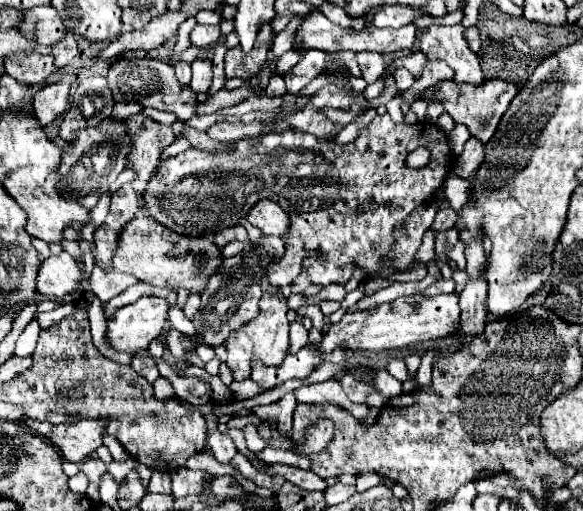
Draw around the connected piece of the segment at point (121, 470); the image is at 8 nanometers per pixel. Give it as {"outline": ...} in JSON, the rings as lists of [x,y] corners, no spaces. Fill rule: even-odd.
{"outline":[[[129,458],[126,462],[112,461],[107,465],[107,472],[109,472],[114,477],[118,484],[120,484],[128,472],[136,468],[137,463],[137,461],[131,458]]]}

